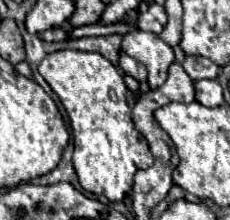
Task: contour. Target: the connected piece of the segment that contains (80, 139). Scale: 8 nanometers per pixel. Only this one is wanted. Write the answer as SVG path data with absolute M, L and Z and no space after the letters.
M60 50L48 54L38 72L50 84L68 112L74 138L74 168L80 186L86 192L106 196L110 202L120 202L132 190L136 170L150 168L154 156L148 142L132 124L132 112L126 104L126 84L122 74L104 56L96 52Z

